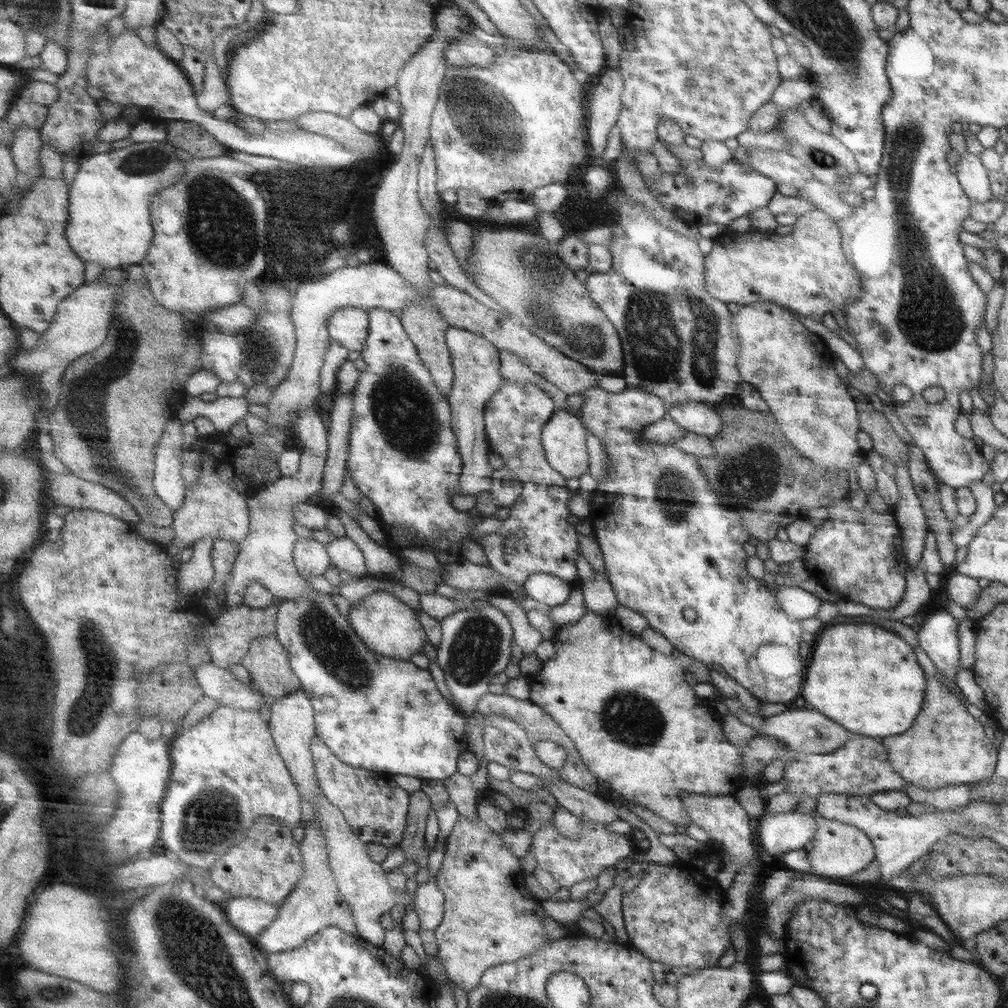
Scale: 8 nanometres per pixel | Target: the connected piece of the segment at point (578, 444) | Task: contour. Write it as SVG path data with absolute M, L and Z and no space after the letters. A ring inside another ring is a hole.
M560 410L544 428L548 459L566 478L579 478L590 466L587 428L570 411Z

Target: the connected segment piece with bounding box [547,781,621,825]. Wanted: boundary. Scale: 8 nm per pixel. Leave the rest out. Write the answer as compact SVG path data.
M567 781L547 783L548 790L556 796L558 802L579 819L584 818L606 825L621 819L616 805L597 793L588 793Z

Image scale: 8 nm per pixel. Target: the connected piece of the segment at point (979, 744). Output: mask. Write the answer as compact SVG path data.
M927 677L927 684L922 710L916 716L914 726L908 732L884 737L882 744L887 748L892 770L900 774L909 784L926 790L936 790L948 785L968 785L991 778L997 765L997 750L992 745L992 740L986 736L984 724L974 718L957 695L936 677Z

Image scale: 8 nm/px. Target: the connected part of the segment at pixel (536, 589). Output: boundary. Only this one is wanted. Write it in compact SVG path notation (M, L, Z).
M547 572L532 575L525 584L528 594L533 599L552 608L568 602L574 587L574 582Z

